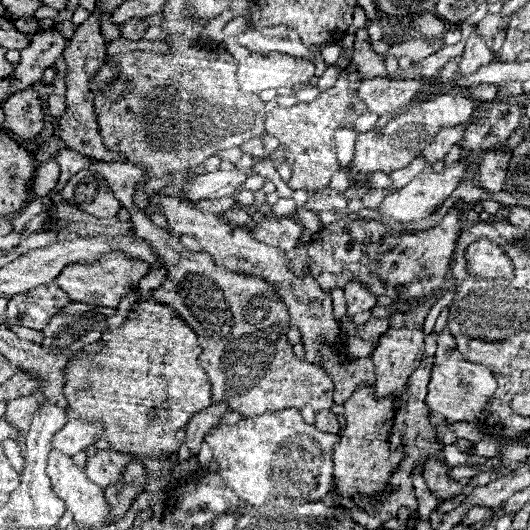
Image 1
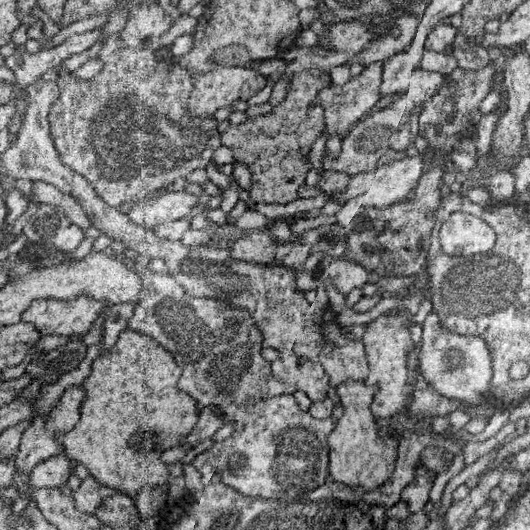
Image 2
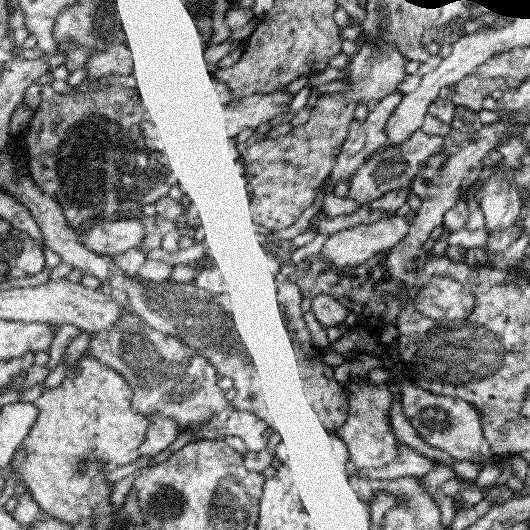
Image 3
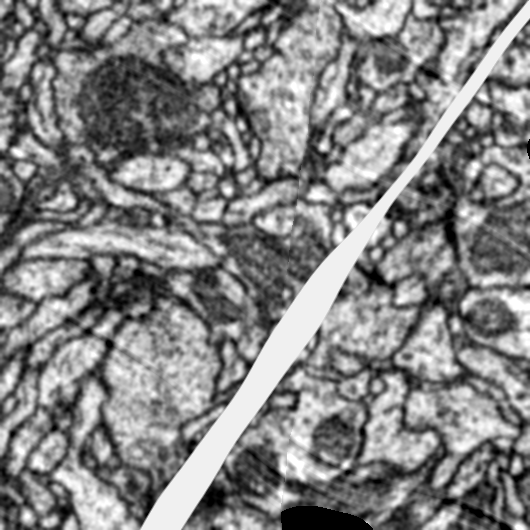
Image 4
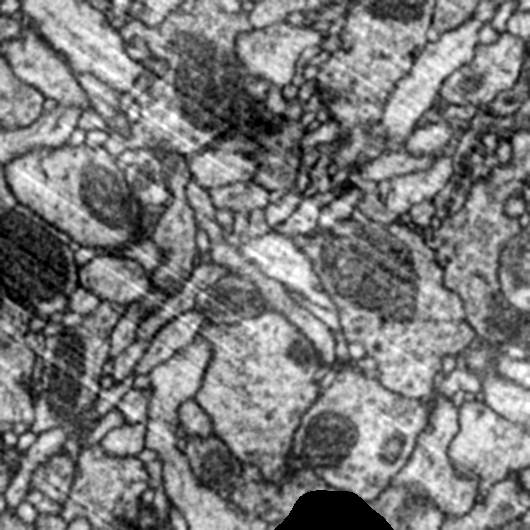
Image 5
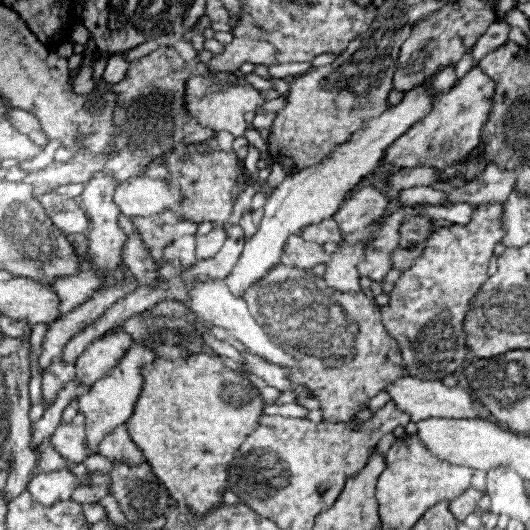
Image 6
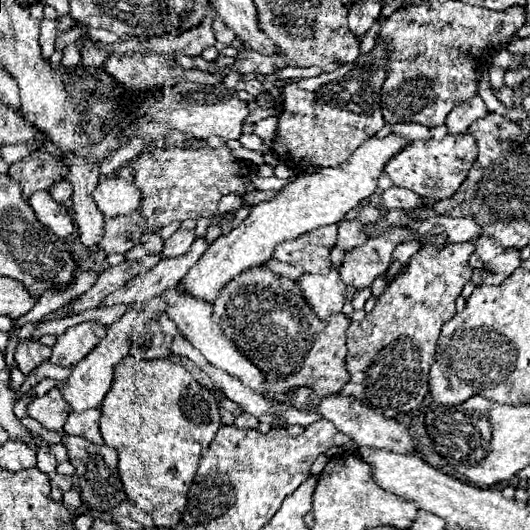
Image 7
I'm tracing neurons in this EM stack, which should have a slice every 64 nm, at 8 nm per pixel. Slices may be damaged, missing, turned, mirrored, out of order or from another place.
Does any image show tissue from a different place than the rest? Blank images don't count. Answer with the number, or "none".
none

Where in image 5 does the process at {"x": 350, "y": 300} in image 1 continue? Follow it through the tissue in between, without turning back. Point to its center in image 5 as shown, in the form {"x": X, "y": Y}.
{"x": 422, "y": 213}

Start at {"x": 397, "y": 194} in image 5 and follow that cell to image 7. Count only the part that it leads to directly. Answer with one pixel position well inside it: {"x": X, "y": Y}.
{"x": 325, "y": 294}

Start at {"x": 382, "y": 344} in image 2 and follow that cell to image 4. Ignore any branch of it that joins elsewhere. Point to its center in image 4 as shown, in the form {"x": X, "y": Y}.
{"x": 428, "y": 352}

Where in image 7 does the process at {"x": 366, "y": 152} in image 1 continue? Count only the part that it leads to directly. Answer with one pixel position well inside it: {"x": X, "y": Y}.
{"x": 431, "y": 171}

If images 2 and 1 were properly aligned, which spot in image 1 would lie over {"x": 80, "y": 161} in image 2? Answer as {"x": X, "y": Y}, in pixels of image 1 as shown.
{"x": 121, "y": 130}

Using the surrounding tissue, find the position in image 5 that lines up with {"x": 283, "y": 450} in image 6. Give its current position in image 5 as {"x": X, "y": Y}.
{"x": 351, "y": 412}

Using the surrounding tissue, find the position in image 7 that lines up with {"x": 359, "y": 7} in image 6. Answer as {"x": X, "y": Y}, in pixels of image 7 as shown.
{"x": 353, "y": 31}

